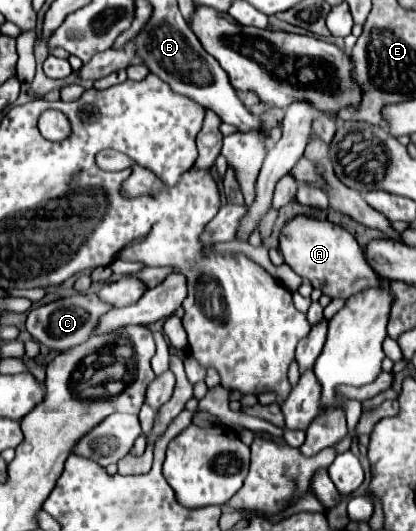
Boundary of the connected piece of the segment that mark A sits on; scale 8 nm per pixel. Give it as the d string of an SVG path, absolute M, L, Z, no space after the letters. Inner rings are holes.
M297 215L289 219L279 233L279 251L285 263L297 275L307 279L315 289L321 289L329 297L349 299L361 289L379 285L379 275L369 267L365 253L355 237L331 221L313 219L307 215Z

